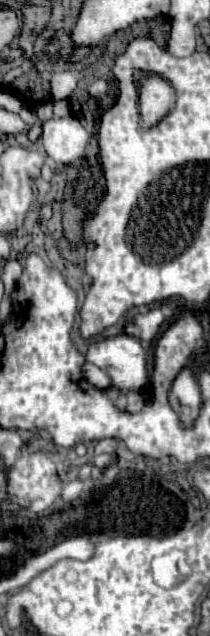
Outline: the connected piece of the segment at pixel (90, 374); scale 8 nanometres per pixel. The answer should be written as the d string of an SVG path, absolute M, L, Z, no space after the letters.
M89 361L81 365L81 371L85 371L85 379L89 379L89 383L93 383L97 389L105 389L111 385L111 379L101 369L93 367Z

